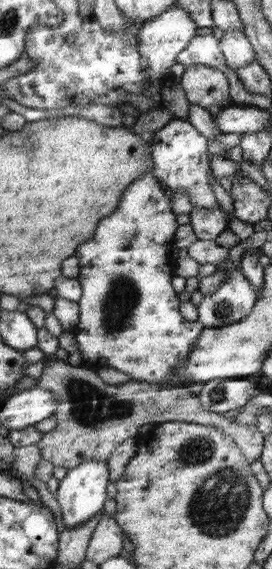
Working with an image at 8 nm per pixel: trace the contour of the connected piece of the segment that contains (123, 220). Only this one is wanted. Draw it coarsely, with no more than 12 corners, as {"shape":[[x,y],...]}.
{"shape":[[152,175],[74,254],[85,367],[183,386],[204,326],[172,287]]}

